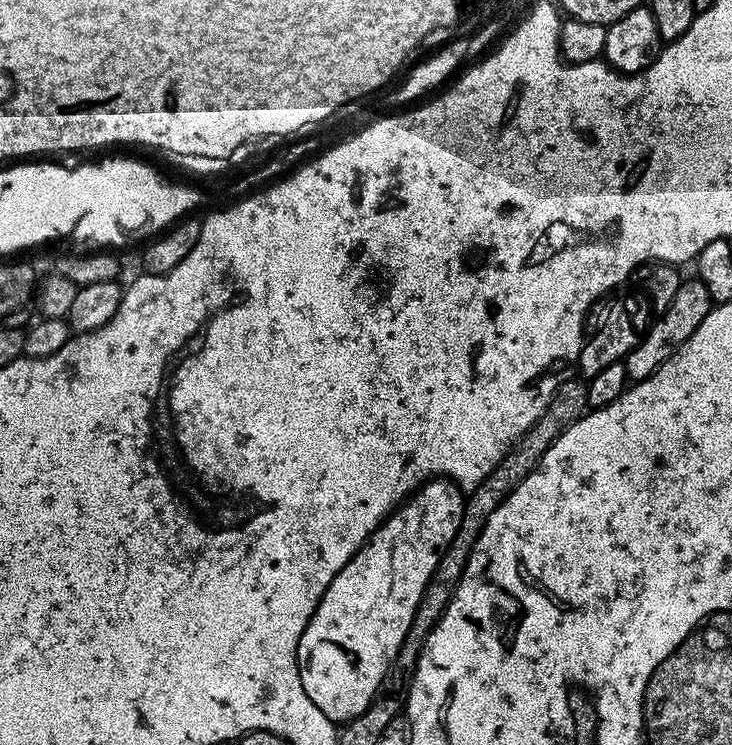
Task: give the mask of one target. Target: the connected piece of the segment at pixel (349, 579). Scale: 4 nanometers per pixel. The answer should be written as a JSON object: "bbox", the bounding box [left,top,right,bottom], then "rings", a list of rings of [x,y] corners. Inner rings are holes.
{"bbox":[298,478,465,722],"rings":[[[433,478],[421,484],[395,512],[384,519],[372,537],[352,555],[350,562],[338,570],[326,594],[322,594],[298,642],[298,670],[302,690],[306,690],[310,702],[314,702],[314,706],[318,706],[326,718],[334,722],[347,722],[370,706],[406,638],[406,630],[410,630],[410,622],[414,622],[414,610],[418,610],[418,602],[422,602],[426,582],[430,582],[454,534],[458,534],[465,499],[460,485],[451,478]]]}

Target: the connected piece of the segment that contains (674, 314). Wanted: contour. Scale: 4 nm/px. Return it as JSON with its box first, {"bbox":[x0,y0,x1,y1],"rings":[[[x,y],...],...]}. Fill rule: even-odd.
{"bbox":[622,279,714,381],"rings":[[[685,279],[681,283],[678,294],[674,294],[674,302],[657,315],[660,317],[653,322],[652,329],[645,336],[643,333],[637,339],[634,350],[630,350],[630,354],[624,357],[622,363],[629,381],[645,380],[647,376],[653,376],[660,365],[665,364],[672,353],[688,341],[690,334],[698,330],[702,318],[706,318],[706,314],[714,306],[710,290],[706,290],[700,279],[691,279]]]}

